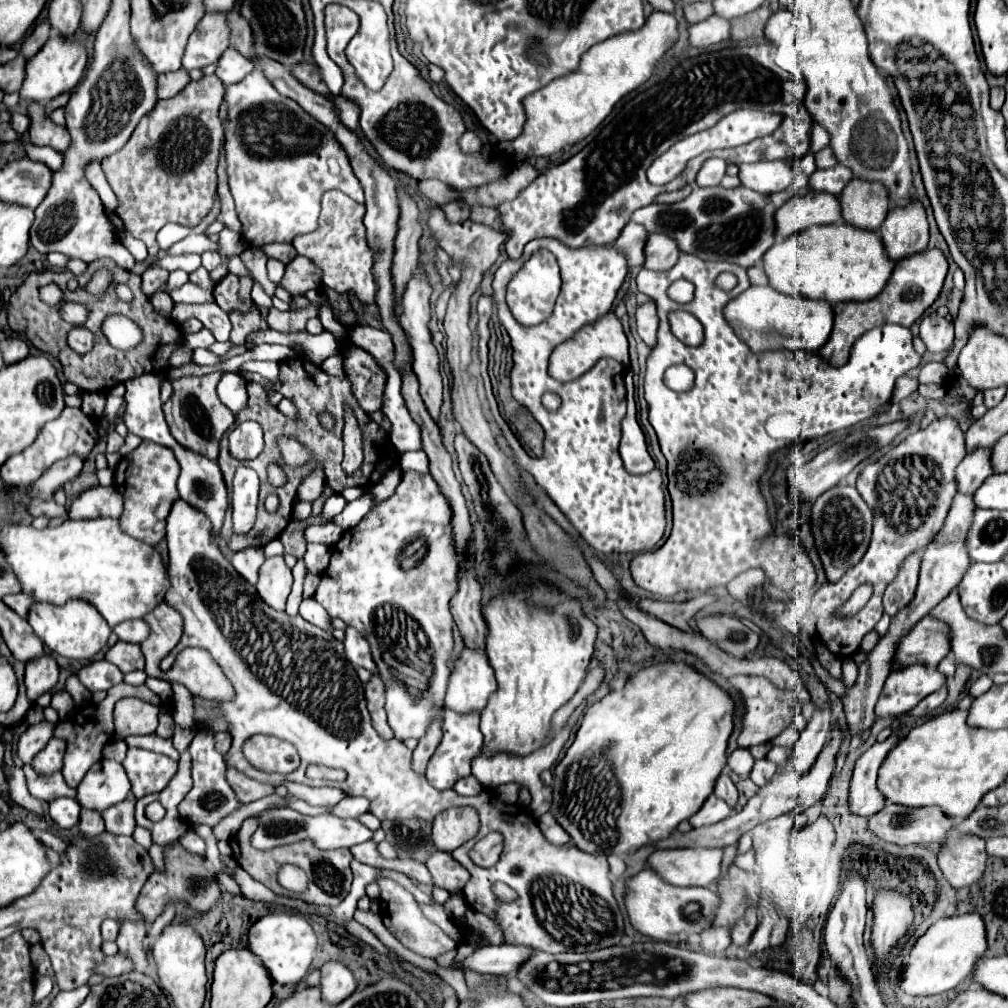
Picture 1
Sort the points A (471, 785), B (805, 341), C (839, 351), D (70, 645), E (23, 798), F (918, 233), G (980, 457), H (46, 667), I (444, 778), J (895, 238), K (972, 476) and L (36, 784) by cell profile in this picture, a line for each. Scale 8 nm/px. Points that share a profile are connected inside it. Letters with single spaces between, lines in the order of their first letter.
A
B
C
D
E
F J
G K
H
I
L

